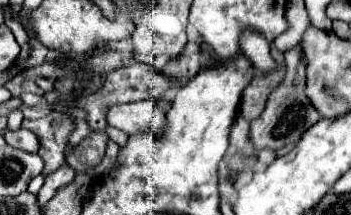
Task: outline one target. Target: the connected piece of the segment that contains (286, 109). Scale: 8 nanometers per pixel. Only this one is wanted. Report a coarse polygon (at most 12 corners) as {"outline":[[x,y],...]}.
{"outline":[[301,44],[251,122],[257,148],[279,150],[321,118],[305,94]]}

